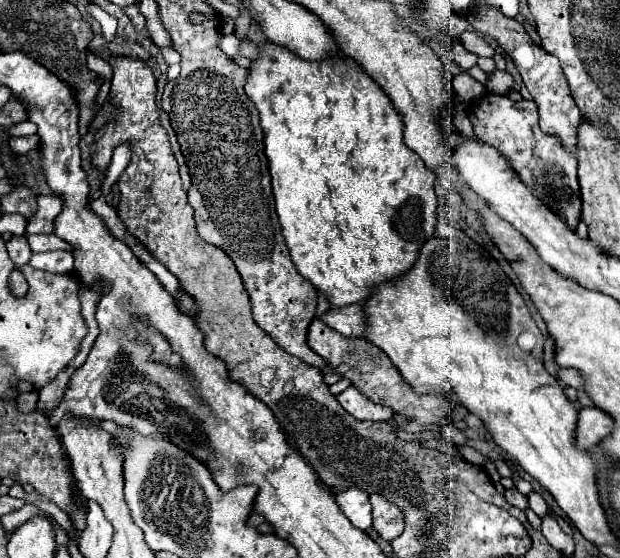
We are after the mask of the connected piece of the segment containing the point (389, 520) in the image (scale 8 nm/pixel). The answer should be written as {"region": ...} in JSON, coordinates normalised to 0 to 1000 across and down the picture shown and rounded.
{"region":[[[610,884],[597,887],[597,901],[600,901],[603,948],[610,952],[610,959],[616,966],[623,966],[623,970],[639,966],[652,952],[648,916],[635,901],[629,901],[619,891],[613,891]]]}

